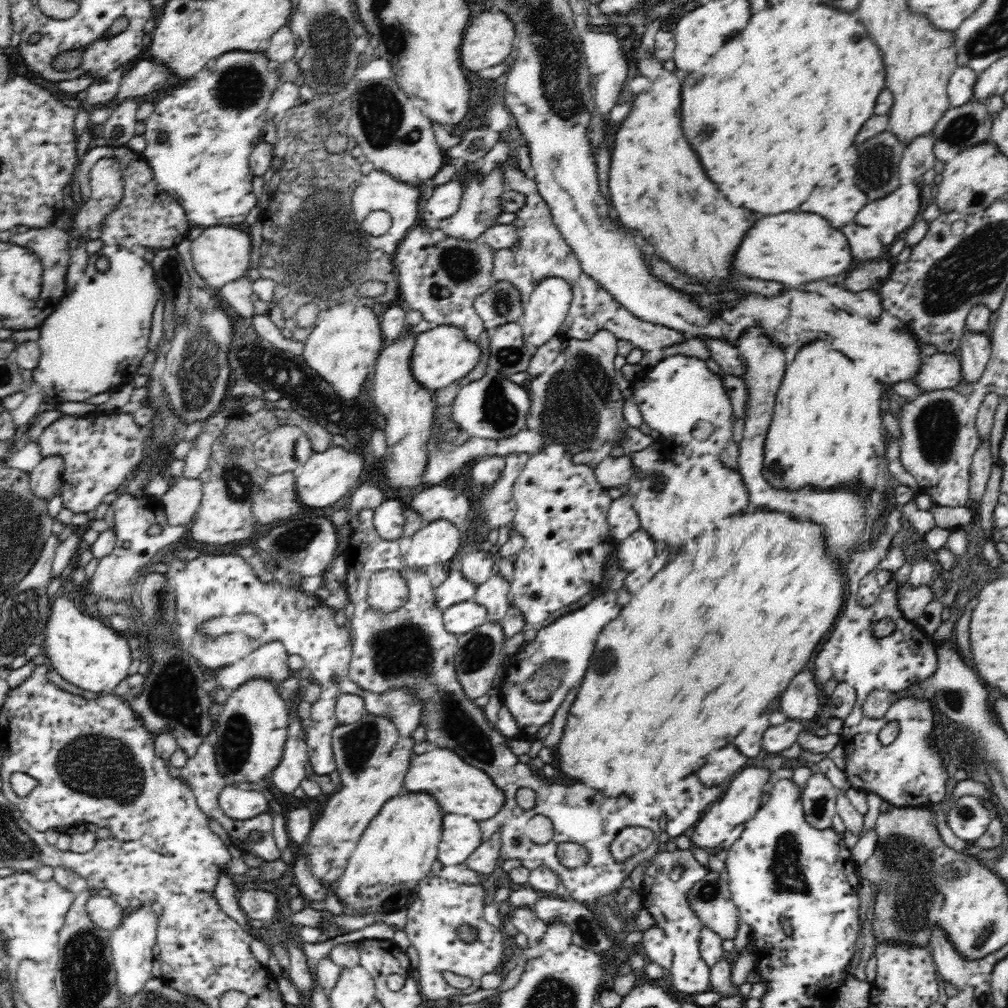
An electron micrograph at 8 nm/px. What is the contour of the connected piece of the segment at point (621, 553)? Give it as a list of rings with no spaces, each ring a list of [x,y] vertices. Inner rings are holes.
[[[640,528],[617,544],[616,557],[619,570],[627,573],[636,570],[647,560],[654,557],[659,551],[652,537]]]

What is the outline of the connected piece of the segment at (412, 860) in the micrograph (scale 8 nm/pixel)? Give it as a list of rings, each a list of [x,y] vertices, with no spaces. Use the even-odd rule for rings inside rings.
[[[401,794],[388,800],[387,804],[380,810],[380,814],[370,822],[364,830],[353,856],[348,859],[348,864],[337,880],[335,896],[344,904],[346,910],[365,915],[370,913],[372,898],[386,900],[390,890],[412,890],[414,884],[418,884],[424,877],[430,876],[431,866],[437,860],[440,836],[442,834],[443,815],[439,805],[429,794]]]

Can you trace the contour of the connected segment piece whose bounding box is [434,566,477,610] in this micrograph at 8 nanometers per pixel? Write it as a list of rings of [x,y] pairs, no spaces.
[[[449,567],[449,575],[444,583],[435,588],[434,605],[444,610],[453,604],[470,601],[476,590],[477,586],[465,580],[458,567]]]

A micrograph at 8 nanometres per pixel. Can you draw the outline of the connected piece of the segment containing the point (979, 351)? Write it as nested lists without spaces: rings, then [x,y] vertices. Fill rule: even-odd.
[[[965,334],[961,338],[957,351],[961,363],[961,382],[971,385],[982,378],[991,350],[991,338],[986,334]]]

